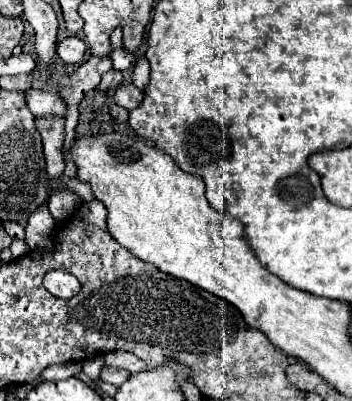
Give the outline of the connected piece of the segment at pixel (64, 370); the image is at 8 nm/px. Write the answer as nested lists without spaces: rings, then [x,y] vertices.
[[[63,363],[63,365],[53,365],[47,367],[41,373],[41,381],[51,381],[51,379],[69,379],[75,377],[83,371],[83,363]]]

